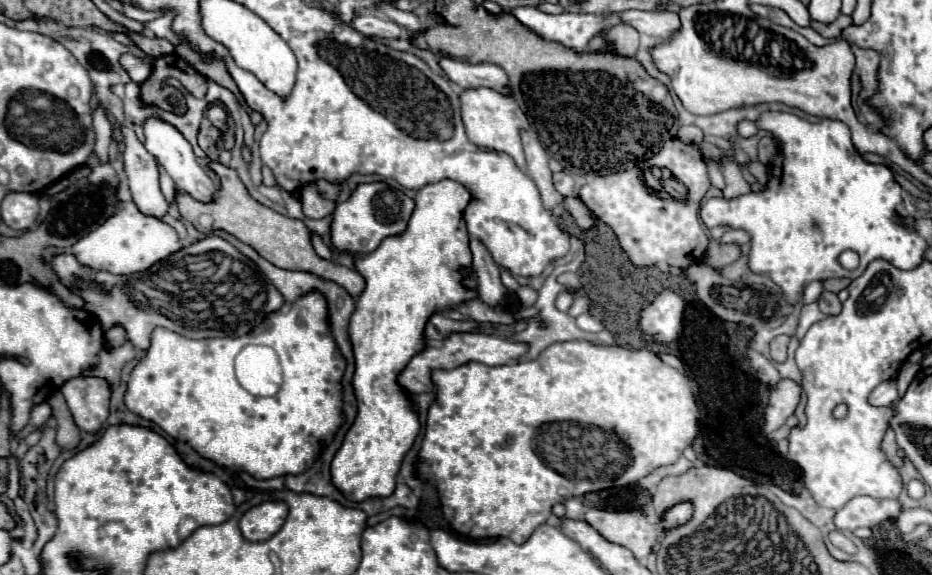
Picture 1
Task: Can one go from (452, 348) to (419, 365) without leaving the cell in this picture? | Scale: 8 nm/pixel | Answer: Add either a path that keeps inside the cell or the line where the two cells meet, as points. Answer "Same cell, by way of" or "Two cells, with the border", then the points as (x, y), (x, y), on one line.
Same cell, by way of (437, 360)

